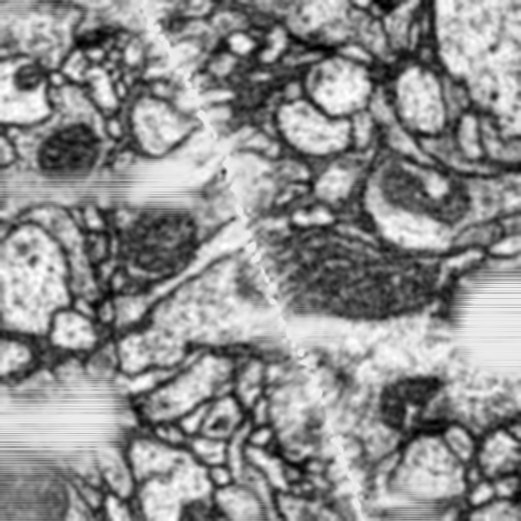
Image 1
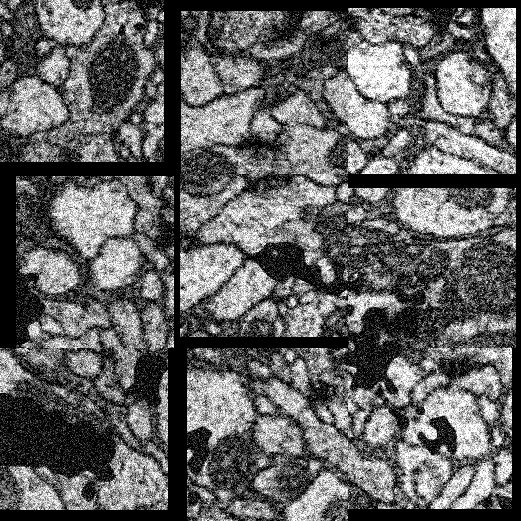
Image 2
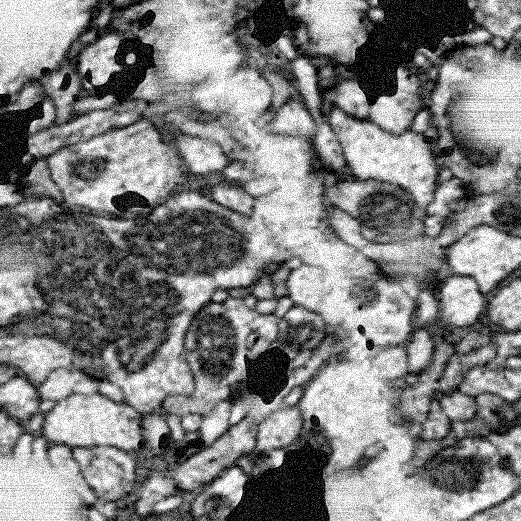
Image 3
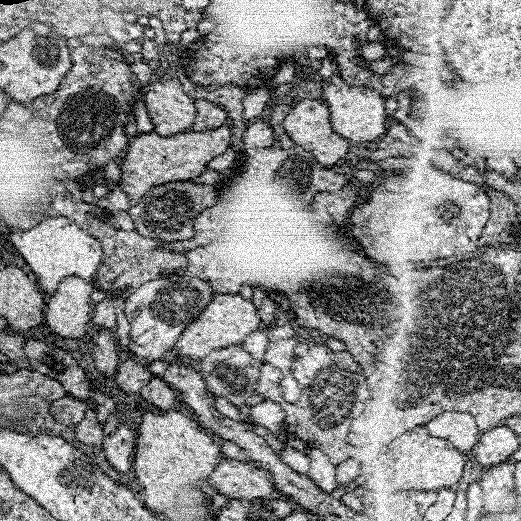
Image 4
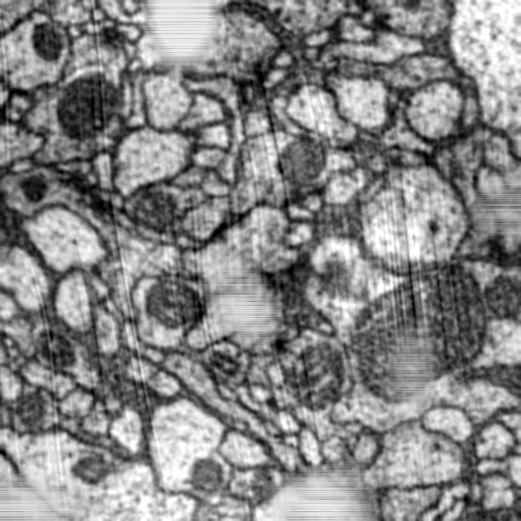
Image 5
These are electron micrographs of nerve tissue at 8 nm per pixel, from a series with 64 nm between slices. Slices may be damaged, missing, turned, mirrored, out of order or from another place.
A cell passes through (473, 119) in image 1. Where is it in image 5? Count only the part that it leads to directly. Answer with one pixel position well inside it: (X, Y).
(489, 183)

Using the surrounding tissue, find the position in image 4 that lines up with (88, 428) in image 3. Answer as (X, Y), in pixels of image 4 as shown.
(424, 471)

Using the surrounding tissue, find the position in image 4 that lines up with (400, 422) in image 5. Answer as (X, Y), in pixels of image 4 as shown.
(409, 426)

